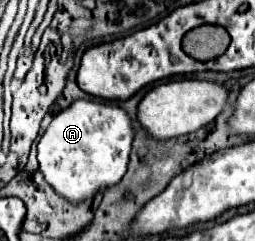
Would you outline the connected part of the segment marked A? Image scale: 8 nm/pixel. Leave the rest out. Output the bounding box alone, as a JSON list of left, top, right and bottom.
[39,99,133,203]

